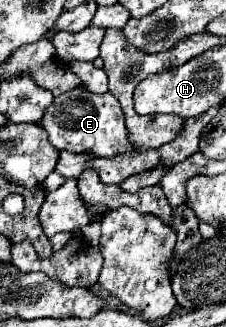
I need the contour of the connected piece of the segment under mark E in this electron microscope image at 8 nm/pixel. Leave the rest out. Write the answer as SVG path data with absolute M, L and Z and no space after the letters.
M85 88L69 90L53 100L53 104L47 108L41 126L49 134L49 142L57 150L69 150L75 154L93 154L101 158L115 158L121 154L139 152L131 140L129 132L125 128L123 112L119 102L113 94L91 94Z

